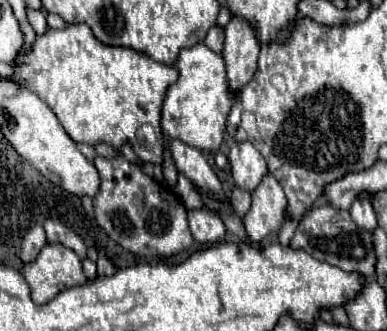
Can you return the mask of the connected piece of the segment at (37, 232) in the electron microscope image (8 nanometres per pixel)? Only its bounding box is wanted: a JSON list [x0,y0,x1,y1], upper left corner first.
[21,226,47,262]

